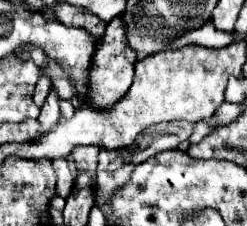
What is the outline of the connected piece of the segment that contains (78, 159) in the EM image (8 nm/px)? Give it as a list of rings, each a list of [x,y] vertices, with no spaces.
[[[80,145],[80,147],[76,147],[76,149],[72,151],[72,159],[74,159],[76,167],[78,167],[80,171],[90,173],[90,184],[94,191],[97,186],[96,170],[99,152],[100,148],[95,145]]]

